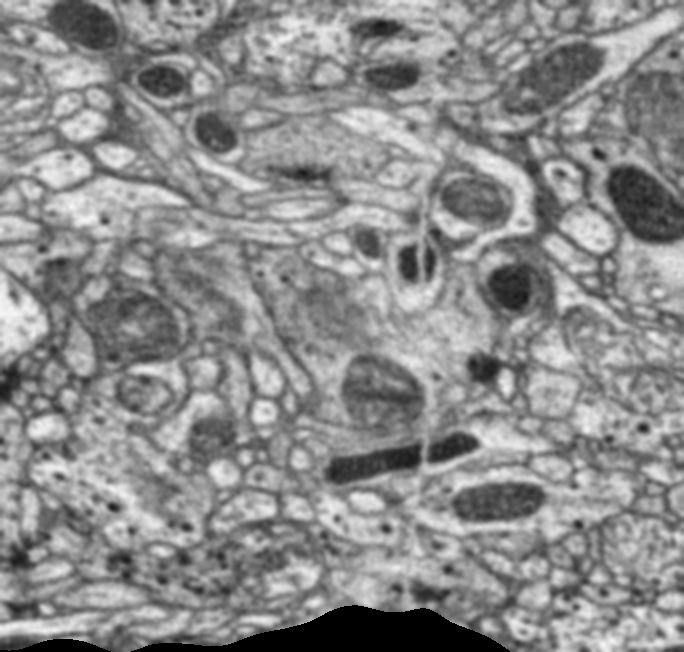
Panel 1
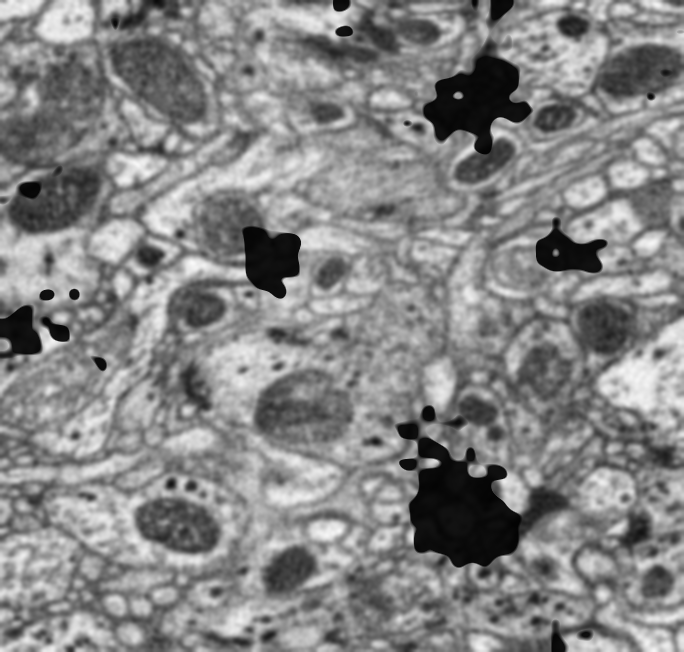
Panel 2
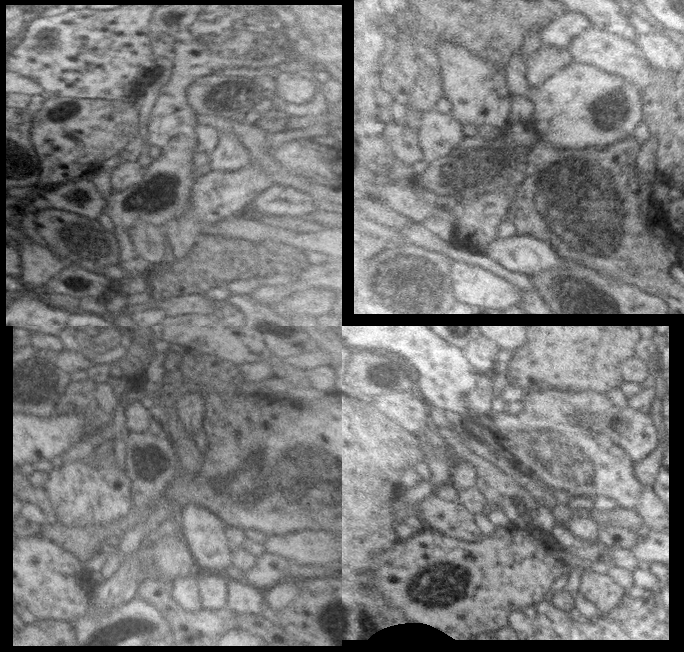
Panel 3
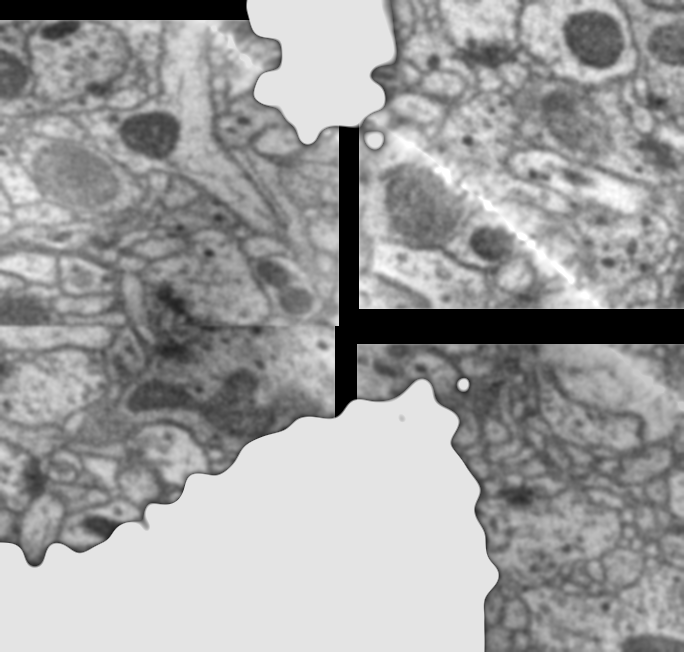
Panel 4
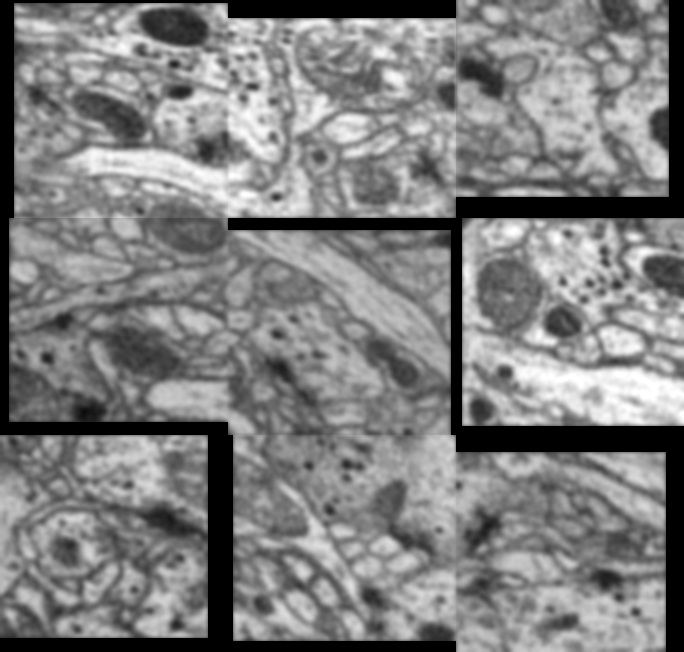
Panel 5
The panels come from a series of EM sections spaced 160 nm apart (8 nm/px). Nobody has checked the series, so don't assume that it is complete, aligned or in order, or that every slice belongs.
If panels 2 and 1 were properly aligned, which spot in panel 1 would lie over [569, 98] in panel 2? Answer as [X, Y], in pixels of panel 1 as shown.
[148, 61]

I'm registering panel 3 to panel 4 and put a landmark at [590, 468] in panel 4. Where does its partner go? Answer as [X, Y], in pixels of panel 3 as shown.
[567, 499]

